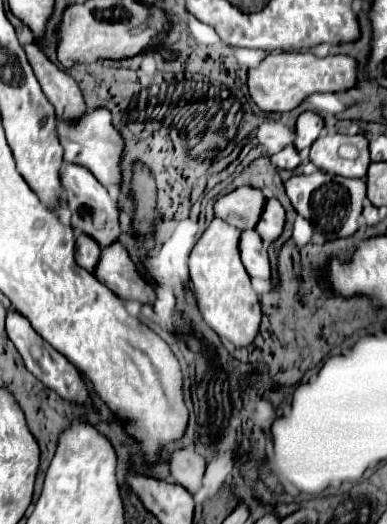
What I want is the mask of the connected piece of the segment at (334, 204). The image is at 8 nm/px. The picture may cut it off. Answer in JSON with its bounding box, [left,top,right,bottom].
[285,171,365,239]

